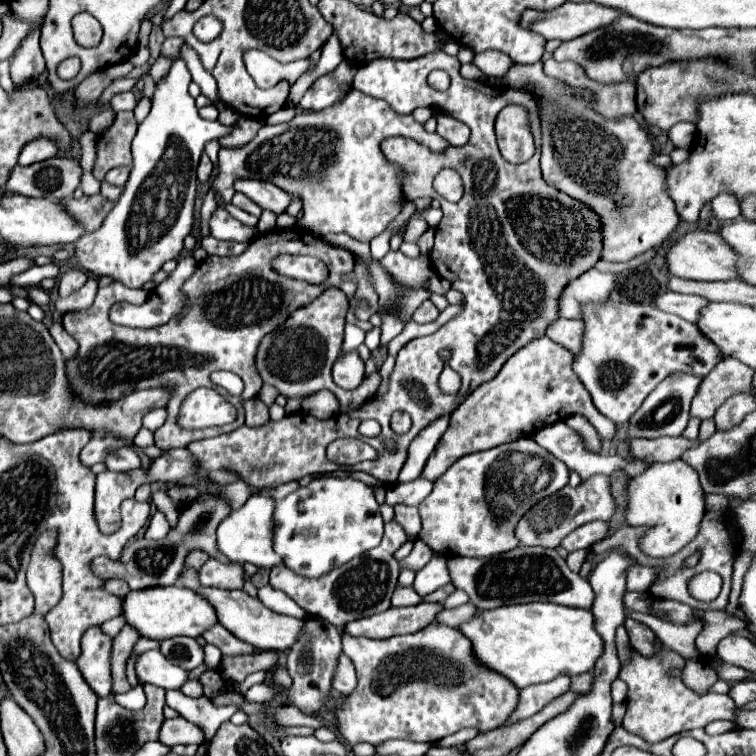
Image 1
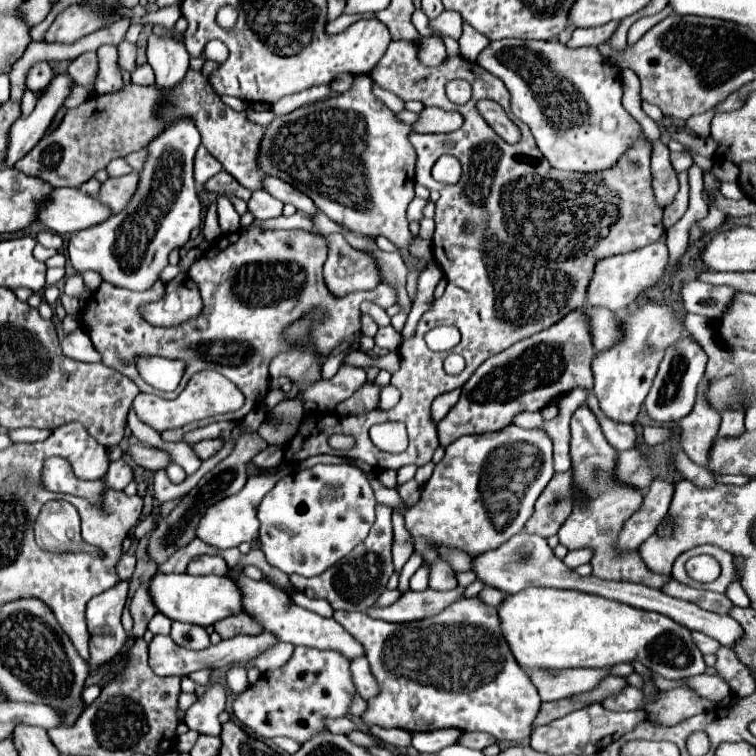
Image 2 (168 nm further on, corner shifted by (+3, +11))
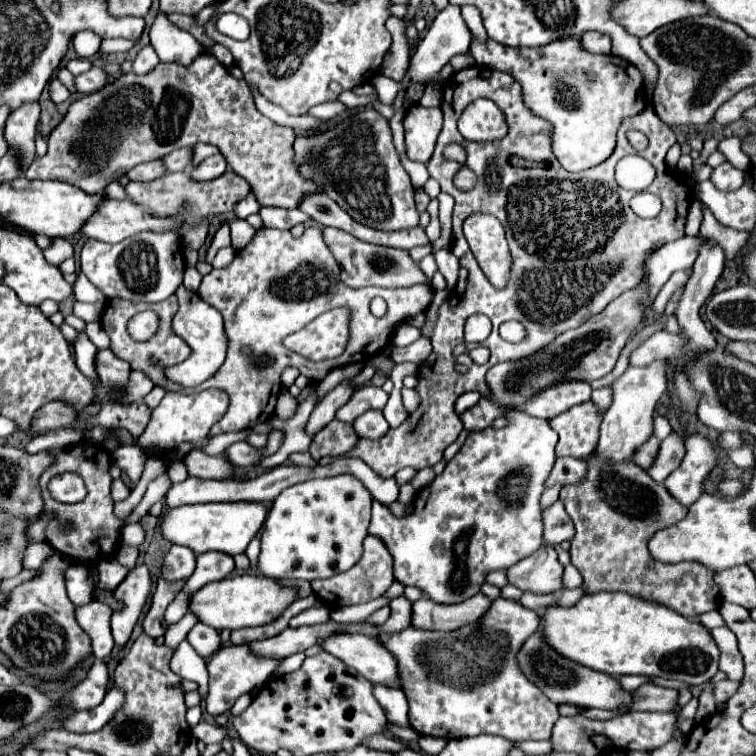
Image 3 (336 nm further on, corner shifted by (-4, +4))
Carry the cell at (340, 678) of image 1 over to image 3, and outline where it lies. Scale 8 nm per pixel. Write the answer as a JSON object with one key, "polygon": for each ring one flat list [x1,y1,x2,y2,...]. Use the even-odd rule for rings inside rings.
{"polygon":[[376,684,374,696,380,702,380,706,384,708,384,712,392,724,410,726,410,722,408,722,408,700,406,700,406,694,402,690]]}

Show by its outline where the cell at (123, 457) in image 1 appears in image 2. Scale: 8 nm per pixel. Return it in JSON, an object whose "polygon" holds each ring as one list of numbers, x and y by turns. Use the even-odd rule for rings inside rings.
{"polygon":[[129,445,127,455,133,459,133,463,137,463,139,467,145,467,149,471,157,471,157,469,167,467,171,463,171,459,165,451,155,449,155,447,147,447,147,445]]}

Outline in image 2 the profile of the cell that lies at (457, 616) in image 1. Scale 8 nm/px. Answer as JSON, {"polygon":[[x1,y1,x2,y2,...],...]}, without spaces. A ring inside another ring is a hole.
{"polygon":[[485,587,479,595,477,595,481,601,485,601,485,605,499,605,501,601,503,601,503,597,505,597,505,593,501,593,501,591,497,591,497,589,493,589,493,587]]}

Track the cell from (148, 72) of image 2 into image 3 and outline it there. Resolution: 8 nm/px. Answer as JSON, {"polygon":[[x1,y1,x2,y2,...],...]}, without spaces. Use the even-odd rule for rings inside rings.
{"polygon":[[148,44,148,46,144,46,144,48,136,54,136,58,134,58,134,72,136,72,136,74,150,72,158,62,160,62,160,60,158,60,158,54,156,54,154,48]]}

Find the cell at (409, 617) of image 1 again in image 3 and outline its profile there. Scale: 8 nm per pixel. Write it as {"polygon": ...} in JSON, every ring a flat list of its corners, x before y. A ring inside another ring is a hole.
{"polygon":[[476,594,460,604,436,604,432,600,420,598,412,606,412,624,422,630,452,632,480,620,488,612,490,604,492,600,484,594]]}

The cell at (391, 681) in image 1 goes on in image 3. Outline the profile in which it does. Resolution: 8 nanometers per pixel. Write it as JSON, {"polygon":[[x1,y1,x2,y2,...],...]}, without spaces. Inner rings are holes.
{"polygon":[[498,598,490,610,474,624,456,632,428,632,408,628,406,632,384,636,382,644,396,656,400,680,410,702,410,724,420,736,439,738,466,738,478,734,498,734,516,742,522,740,548,740,552,726,560,718,558,706,552,704,540,688,526,680,516,662,516,652,526,638,540,628,542,616,536,610,524,608,518,600]]}

